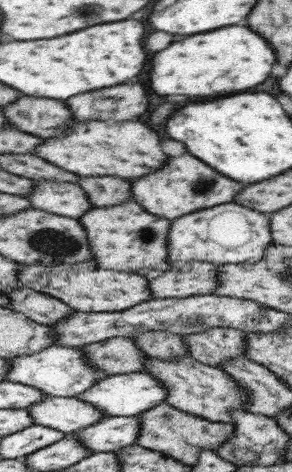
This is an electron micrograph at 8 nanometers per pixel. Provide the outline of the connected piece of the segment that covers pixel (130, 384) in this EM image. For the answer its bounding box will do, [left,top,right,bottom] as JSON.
[72,371,166,417]

